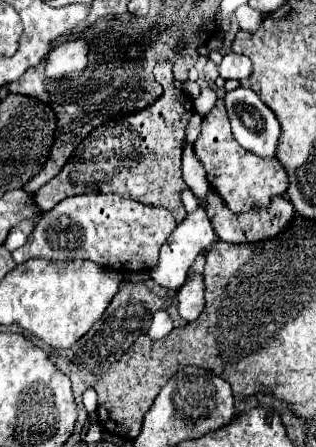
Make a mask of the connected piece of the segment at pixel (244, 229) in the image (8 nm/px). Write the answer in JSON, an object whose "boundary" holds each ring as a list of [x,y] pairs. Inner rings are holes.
{"boundary":[[[209,188],[207,192],[207,214],[209,214],[209,220],[217,232],[217,236],[223,240],[223,242],[231,242],[231,244],[239,244],[239,242],[259,242],[259,240],[265,240],[265,238],[273,238],[273,234],[279,234],[287,224],[289,224],[289,218],[293,218],[295,214],[295,208],[289,200],[277,196],[269,202],[267,208],[259,208],[255,206],[253,210],[249,212],[241,212],[241,214],[235,214],[227,208],[227,204],[219,198],[219,194],[215,194],[215,190]]]}

